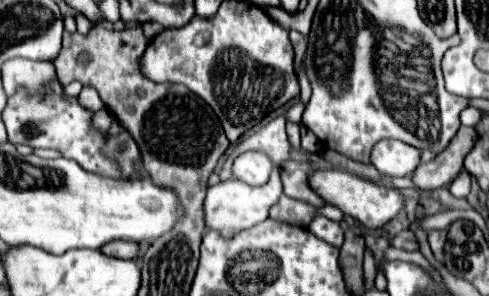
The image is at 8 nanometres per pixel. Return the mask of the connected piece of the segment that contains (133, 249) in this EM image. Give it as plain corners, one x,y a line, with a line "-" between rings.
110,240
108,244
100,248
102,254
112,256
112,258
124,258
124,260
132,260
134,256
138,256
138,250
140,248
128,240

